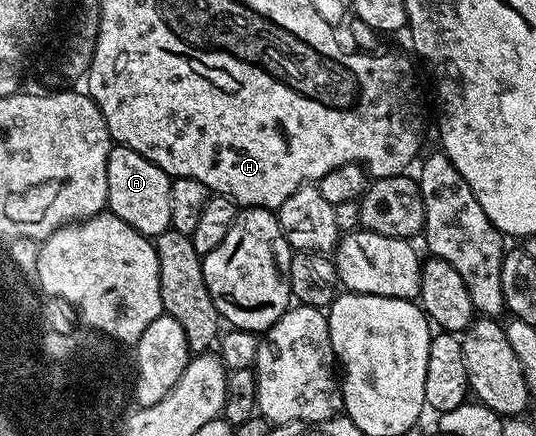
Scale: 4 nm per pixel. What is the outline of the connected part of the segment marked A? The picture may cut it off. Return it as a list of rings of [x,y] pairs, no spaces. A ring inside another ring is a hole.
[[[122,146],[112,147],[107,159],[107,208],[110,215],[121,218],[142,236],[154,238],[171,228],[169,190],[172,177],[149,158]]]

